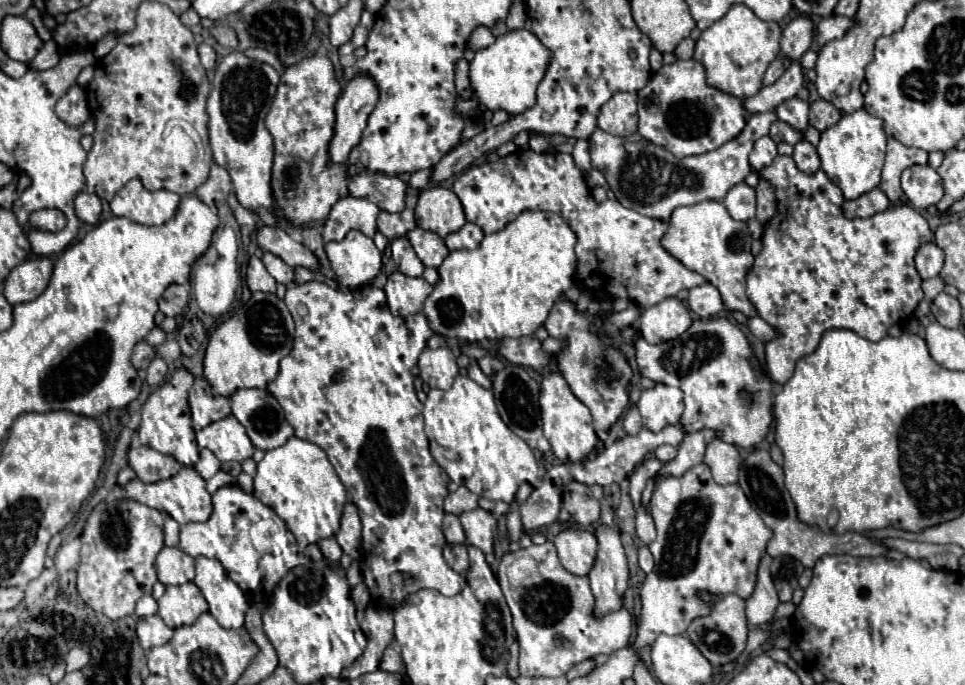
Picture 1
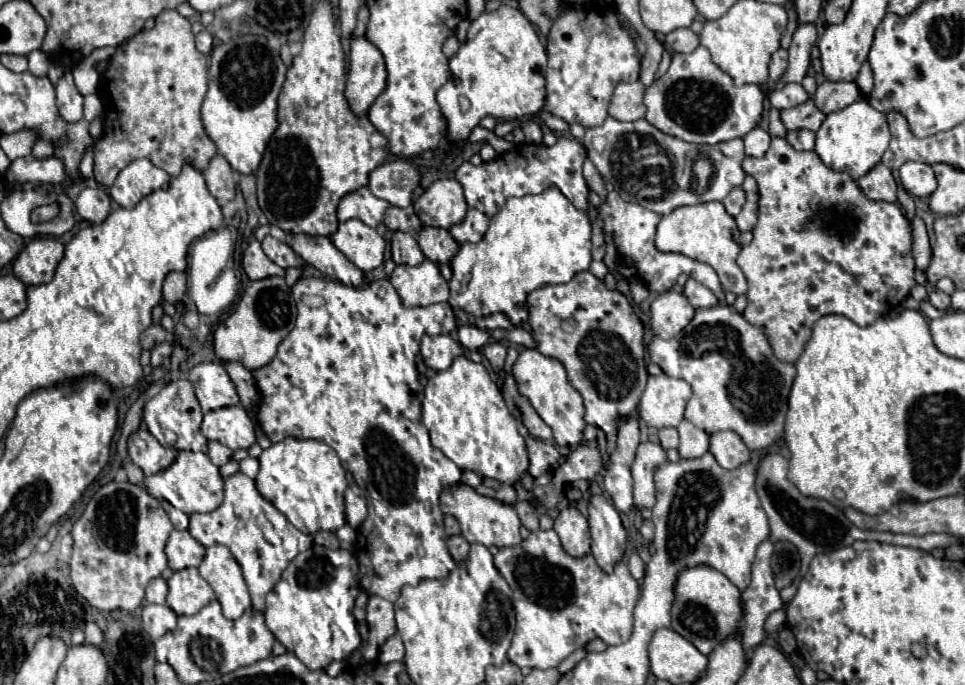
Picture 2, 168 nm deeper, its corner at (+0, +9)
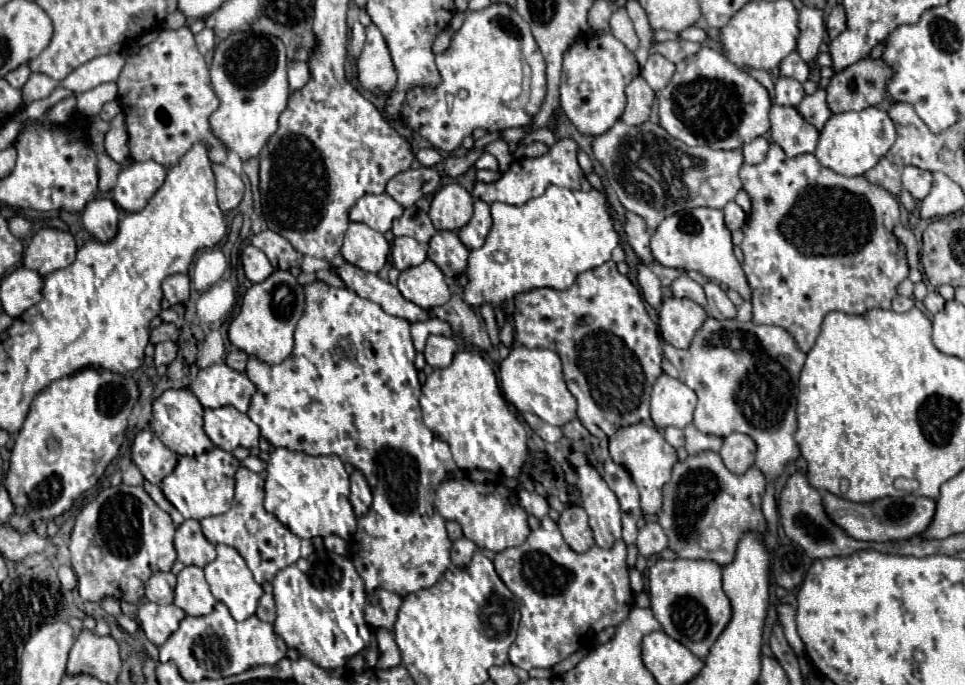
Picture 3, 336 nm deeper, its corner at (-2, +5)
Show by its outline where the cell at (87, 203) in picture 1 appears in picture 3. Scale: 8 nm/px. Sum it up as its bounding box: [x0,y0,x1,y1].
[81,197,119,241]

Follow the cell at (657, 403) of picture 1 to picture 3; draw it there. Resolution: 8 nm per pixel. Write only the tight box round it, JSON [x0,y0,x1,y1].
[651,375,697,429]

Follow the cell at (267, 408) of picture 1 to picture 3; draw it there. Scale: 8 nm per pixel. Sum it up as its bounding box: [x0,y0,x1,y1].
[225,349,249,373]

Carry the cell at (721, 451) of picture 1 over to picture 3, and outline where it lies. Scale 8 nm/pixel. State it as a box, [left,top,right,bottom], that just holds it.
[719,433,755,473]

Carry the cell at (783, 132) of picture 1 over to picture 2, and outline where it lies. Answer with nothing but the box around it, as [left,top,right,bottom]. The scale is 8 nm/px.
[781,97,825,131]

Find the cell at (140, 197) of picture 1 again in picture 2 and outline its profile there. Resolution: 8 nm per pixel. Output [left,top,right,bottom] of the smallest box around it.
[109,159,169,207]

